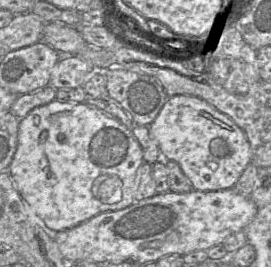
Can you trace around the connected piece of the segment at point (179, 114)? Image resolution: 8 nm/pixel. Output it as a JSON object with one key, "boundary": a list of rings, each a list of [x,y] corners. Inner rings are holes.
{"boundary":[[[188,95],[170,96],[148,127],[162,157],[180,166],[193,190],[233,188],[251,162],[250,144],[244,131],[203,99]]]}

